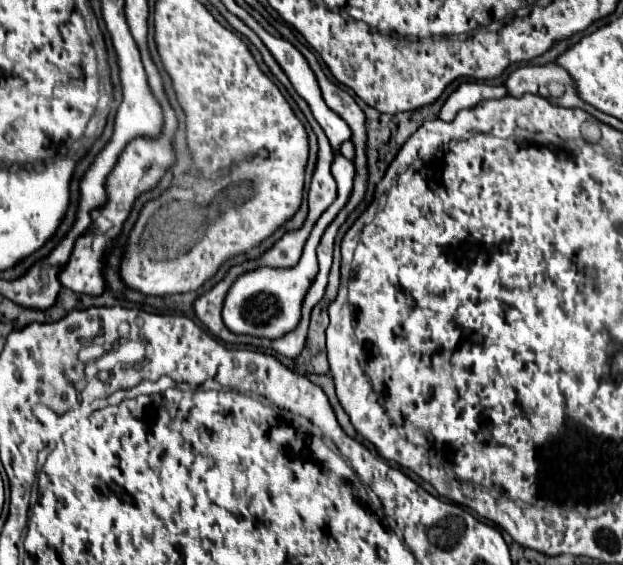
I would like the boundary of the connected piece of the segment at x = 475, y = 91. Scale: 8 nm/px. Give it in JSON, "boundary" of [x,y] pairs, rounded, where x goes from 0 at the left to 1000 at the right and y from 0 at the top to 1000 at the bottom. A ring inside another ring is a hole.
{"boundary":[[[742,145],[713,181],[713,188],[706,195],[706,212],[726,216],[738,195],[761,191],[764,184],[770,184],[777,177],[806,173],[812,166],[815,166],[815,159],[806,149],[793,152],[793,149],[780,149],[780,145]]]}

